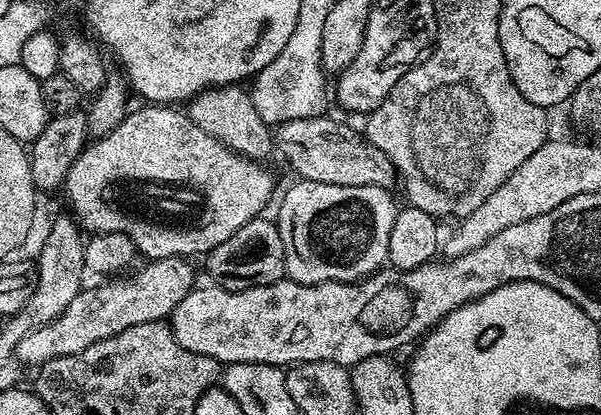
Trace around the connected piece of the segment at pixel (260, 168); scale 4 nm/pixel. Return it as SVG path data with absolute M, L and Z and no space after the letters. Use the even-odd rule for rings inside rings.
M156 103L142 104L142 109L134 108L126 112L124 119L118 123L105 137L98 137L86 144L81 153L73 160L69 168L72 177L127 177L127 183L143 193L145 185L151 185L151 233L145 231L122 231L133 240L136 252L145 259L158 261L164 257L192 258L192 253L207 255L223 239L228 239L243 227L252 217L258 216L261 209L269 201L269 173L264 164L250 161L240 153L233 153L219 139L207 135L203 127L195 127L188 112L180 108L159 105ZM173 201L177 205L189 205L193 213L185 217L185 225L173 225Z

